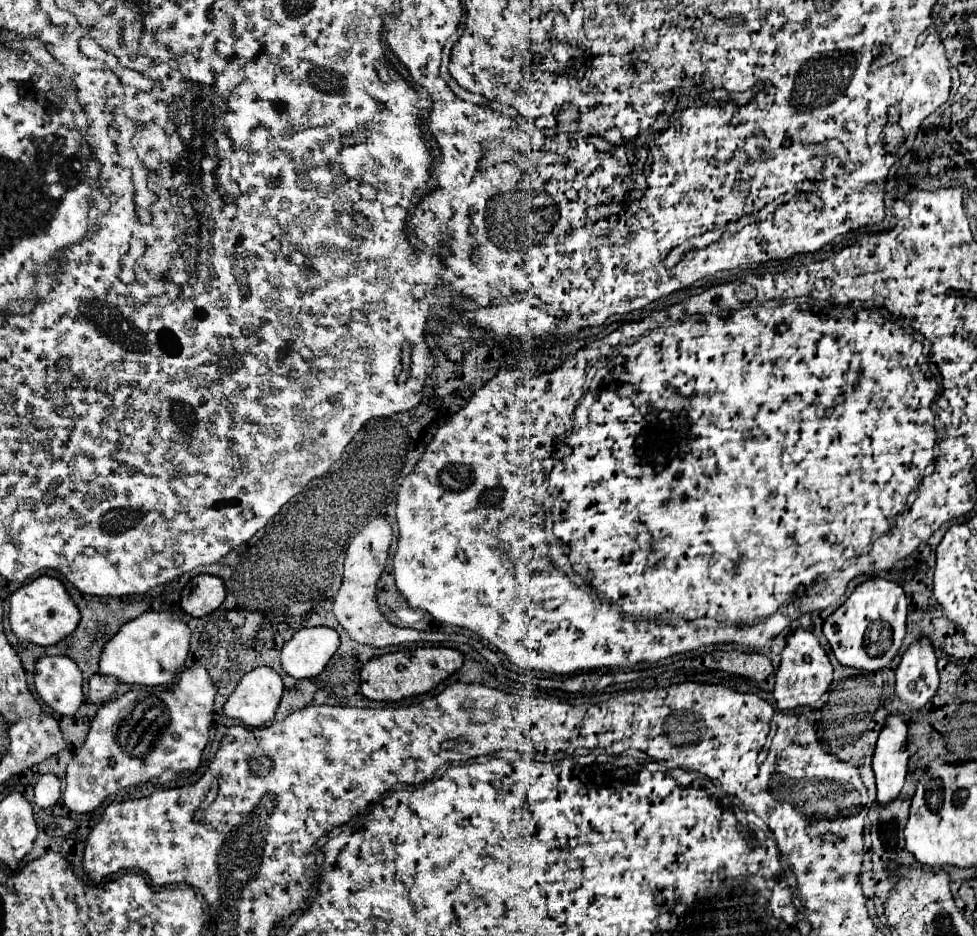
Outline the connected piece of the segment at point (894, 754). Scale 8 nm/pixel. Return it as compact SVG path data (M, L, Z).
M890 714L886 718L876 742L872 768L874 768L876 784L878 784L878 802L880 806L886 806L900 794L906 772L908 772L908 720L902 714Z

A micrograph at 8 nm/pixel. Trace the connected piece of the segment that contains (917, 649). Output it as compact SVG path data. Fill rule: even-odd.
M920 636L902 654L902 660L900 660L898 668L896 668L896 692L898 692L898 698L908 704L910 712L918 712L936 694L936 688L938 688L936 654L934 654L930 638L928 636Z

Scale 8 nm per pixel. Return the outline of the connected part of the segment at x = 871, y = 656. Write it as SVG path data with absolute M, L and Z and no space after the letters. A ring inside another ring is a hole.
M870 578L858 584L850 598L826 618L824 636L840 664L862 670L880 670L892 662L906 636L906 612L908 600L896 582Z

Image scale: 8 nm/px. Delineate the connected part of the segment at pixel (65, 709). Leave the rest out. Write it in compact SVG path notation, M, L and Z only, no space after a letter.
M44 656L34 672L38 696L58 714L72 716L82 704L82 672L68 656Z

